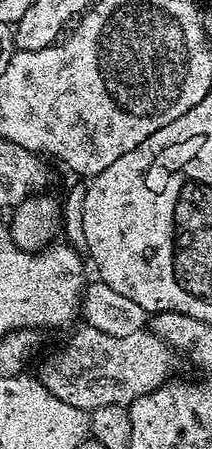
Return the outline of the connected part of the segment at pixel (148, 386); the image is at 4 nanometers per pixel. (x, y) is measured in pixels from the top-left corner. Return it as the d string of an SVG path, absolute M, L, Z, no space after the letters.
M87 326L80 328L62 348L46 358L44 356L39 370L36 371L38 381L44 384L44 388L48 389L48 392L51 392L52 396L56 396L58 400L89 412L96 408L108 407L109 404L128 406L136 398L147 395L148 392L155 391L156 388L166 384L170 376L168 373L174 366L175 351L162 338L156 337L149 330L132 332L127 336L110 336L100 332L99 329Z

